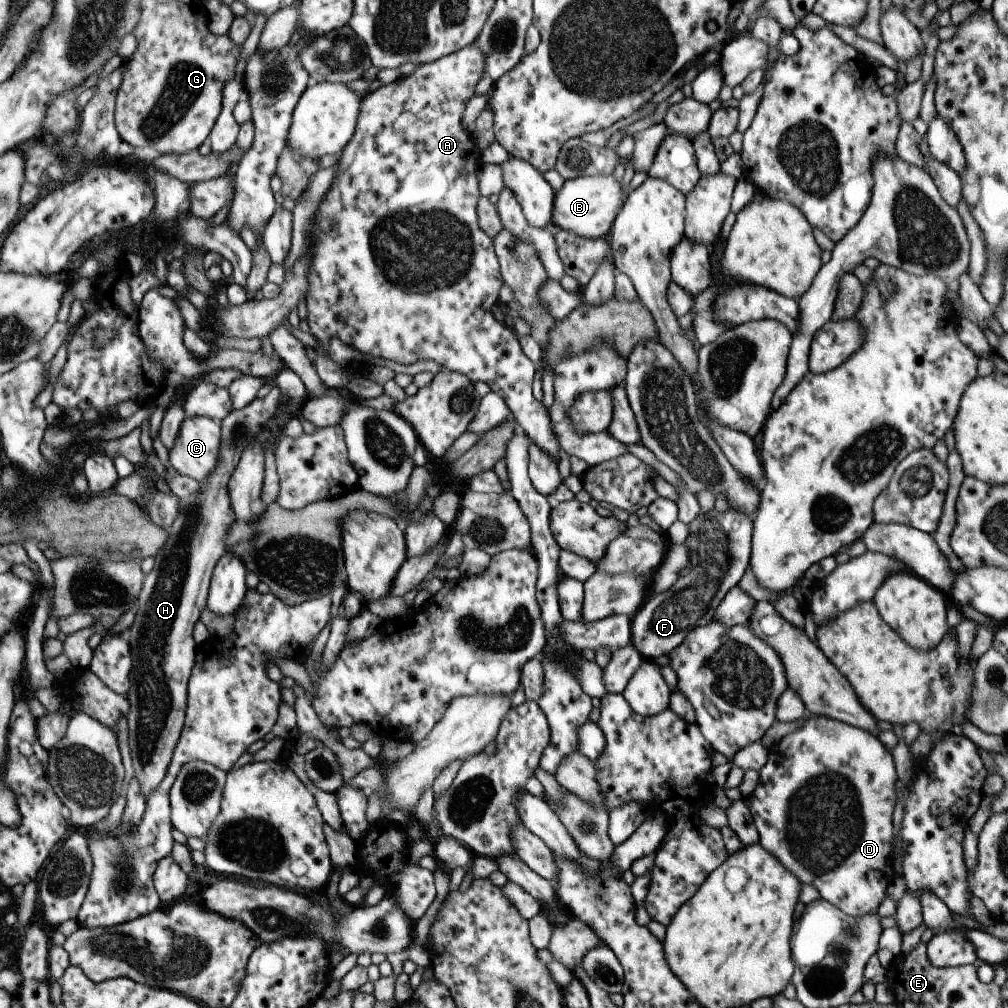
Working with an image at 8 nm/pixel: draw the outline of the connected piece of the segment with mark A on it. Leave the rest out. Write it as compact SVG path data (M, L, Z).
M473 42L433 62L416 65L411 74L401 76L387 85L381 85L361 98L353 134L349 142L337 154L337 168L335 168L331 184L321 197L315 214L311 217L312 247L310 248L310 263L306 270L305 319L308 324L308 333L316 340L314 350L321 356L325 357L328 354L329 338L337 336L343 344L359 351L366 358L383 358L383 360L393 360L399 364L433 360L441 368L464 374L473 383L475 381L484 382L507 405L510 414L516 421L518 430L524 432L530 442L534 442L541 450L549 453L557 462L559 446L551 431L550 418L543 405L531 395L531 382L533 382L532 376L535 374L535 368L520 349L514 332L497 322L489 309L493 304L500 303L497 294L501 288L502 278L499 274L500 268L493 250L492 239L483 232L482 228L479 228L477 222L476 204L479 192L475 172L480 163L480 149L474 138L471 138L471 134L462 127L461 120L465 103L474 94L475 84L483 72L483 53Z

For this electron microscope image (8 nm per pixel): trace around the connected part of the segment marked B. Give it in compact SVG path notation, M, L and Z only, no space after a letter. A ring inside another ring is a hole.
M611 175L584 176L566 180L559 190L554 192L552 223L586 239L606 238L613 219L622 205L619 200L620 194L619 180Z

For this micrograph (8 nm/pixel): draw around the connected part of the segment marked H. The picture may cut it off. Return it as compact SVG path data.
M272 385L269 392L263 398L254 398L247 406L244 406L240 409L233 409L227 416L224 416L220 421L220 441L218 446L218 463L215 465L214 471L210 472L210 475L201 482L198 482L199 492L189 494L188 496L179 497L178 500L178 513L175 517L175 520L171 523L171 526L167 529L167 538L163 543L161 550L157 551L157 554L153 557L153 566L151 571L144 576L136 604L136 613L134 614L133 622L130 624L128 645L131 651L131 672L130 672L130 687L125 694L125 698L129 703L129 710L126 716L127 722L127 740L129 747L129 754L131 759L131 764L134 770L134 776L137 778L138 785L140 786L141 794L145 797L144 802L146 803L146 798L150 792L158 787L158 784L163 780L165 776L170 758L172 757L172 752L174 751L177 739L179 738L183 723L184 723L184 710L186 707L186 690L188 678L193 668L193 663L196 661L196 642L192 637L192 630L194 629L194 624L199 621L199 614L201 610L206 607L206 598L208 595L208 586L210 583L210 578L218 561L218 558L224 553L224 542L226 539L227 531L229 527L234 522L235 518L232 515L230 500L228 497L228 488L227 483L231 478L231 473L235 470L237 461L239 460L239 455L243 452L243 449L251 443L253 440L257 440L255 435L267 423L267 420L274 415L276 408L278 407L280 390L275 385Z

